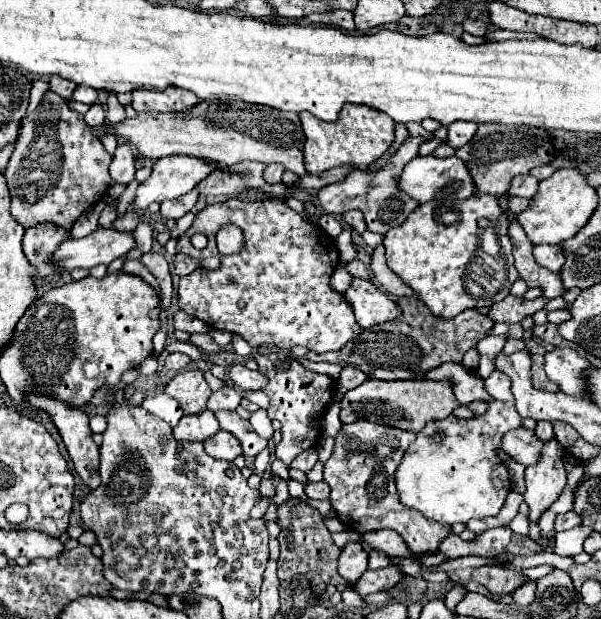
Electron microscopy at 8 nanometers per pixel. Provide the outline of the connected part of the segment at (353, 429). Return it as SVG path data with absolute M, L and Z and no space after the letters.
M369 420L343 424L335 436L335 450L325 462L323 474L325 482L331 486L331 504L345 528L359 534L383 528L395 530L405 540L407 548L411 548L411 552L431 554L437 552L439 542L451 534L451 526L427 520L417 510L403 506L395 488L395 470L413 440L415 434L411 432L373 424Z

